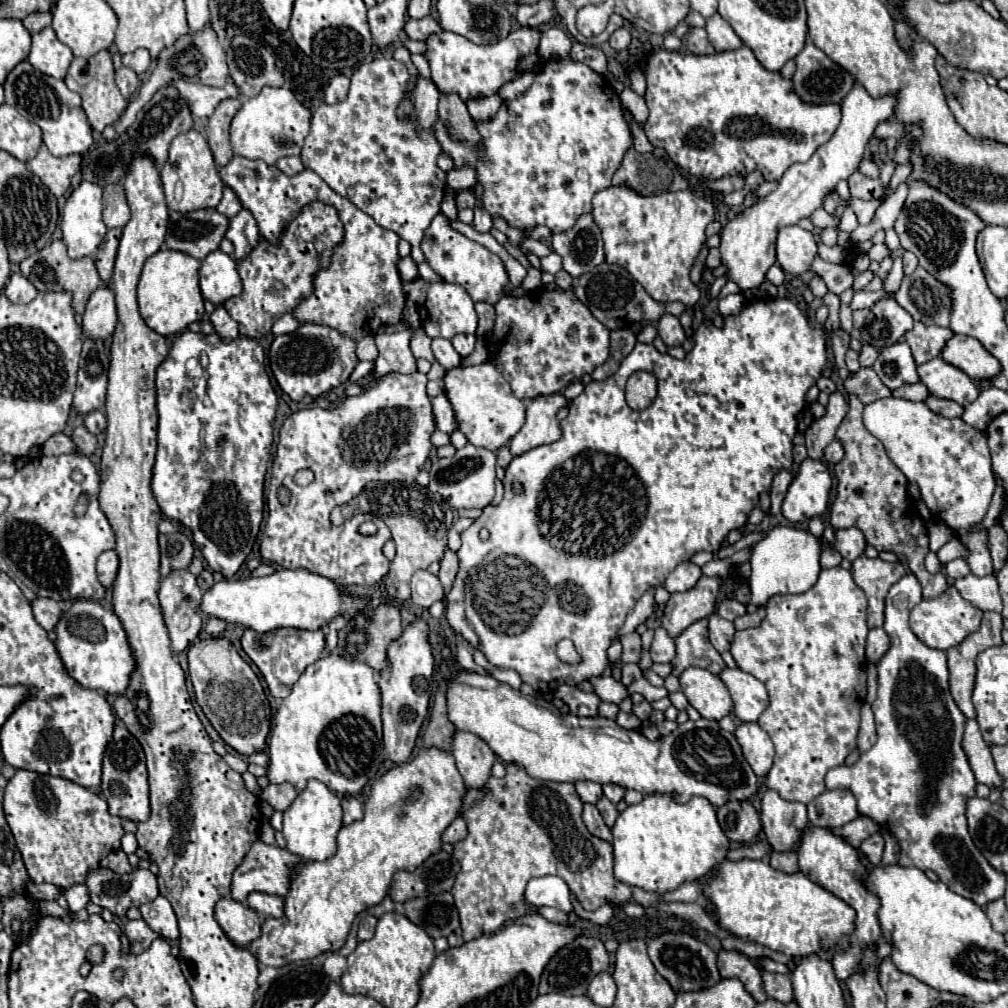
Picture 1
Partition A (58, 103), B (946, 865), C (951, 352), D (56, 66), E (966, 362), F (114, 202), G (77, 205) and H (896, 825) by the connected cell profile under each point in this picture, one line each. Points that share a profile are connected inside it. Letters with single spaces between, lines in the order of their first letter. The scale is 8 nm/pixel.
A
B H
C E
D
F
G

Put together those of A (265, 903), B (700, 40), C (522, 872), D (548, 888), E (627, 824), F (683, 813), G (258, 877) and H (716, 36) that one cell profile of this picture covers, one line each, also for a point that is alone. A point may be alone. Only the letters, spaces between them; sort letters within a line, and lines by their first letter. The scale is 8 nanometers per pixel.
A
B
C
D
E F
G
H

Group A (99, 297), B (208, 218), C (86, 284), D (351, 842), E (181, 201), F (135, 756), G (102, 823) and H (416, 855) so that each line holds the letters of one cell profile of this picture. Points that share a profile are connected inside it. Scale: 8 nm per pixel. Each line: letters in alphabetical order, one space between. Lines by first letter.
A
B
C
D H
E
F
G

